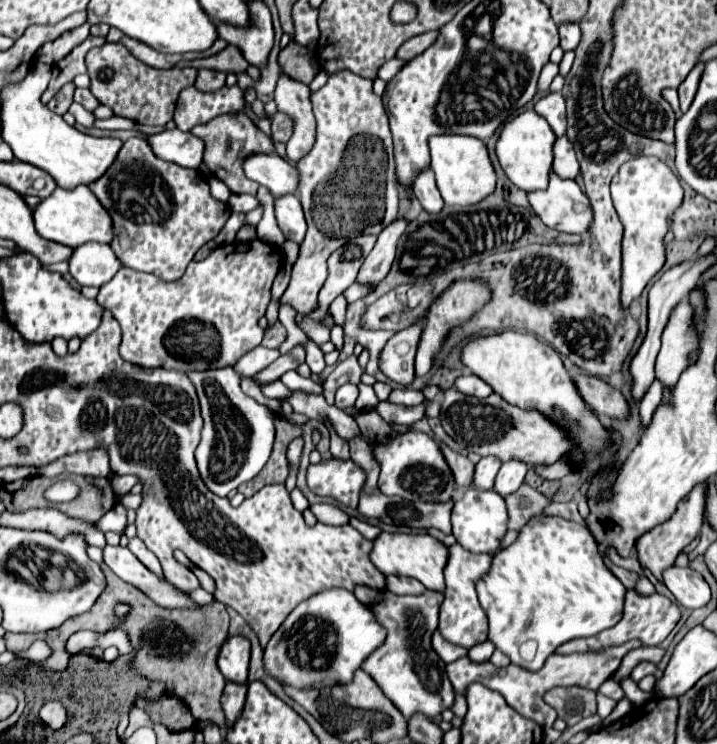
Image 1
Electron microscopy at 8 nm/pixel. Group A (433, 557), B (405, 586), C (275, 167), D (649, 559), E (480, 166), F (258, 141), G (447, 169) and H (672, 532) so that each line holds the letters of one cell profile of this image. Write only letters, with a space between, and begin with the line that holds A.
A
B
C
D H
E G
F

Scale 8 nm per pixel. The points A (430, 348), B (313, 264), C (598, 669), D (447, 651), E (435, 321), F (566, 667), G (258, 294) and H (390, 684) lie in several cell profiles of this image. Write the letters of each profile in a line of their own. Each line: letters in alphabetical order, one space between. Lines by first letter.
A E
B
C F
D
G
H

